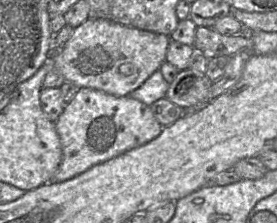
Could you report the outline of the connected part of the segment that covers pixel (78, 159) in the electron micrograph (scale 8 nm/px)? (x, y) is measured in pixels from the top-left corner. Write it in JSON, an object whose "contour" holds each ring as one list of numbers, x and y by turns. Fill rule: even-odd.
{"contour":[[92,88,79,89,55,121,55,127,61,142,62,161,48,183,72,179,97,164,149,143,163,130,150,106,128,95,118,97]]}

